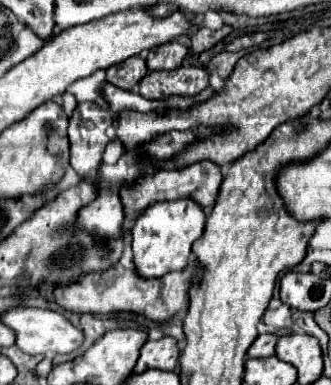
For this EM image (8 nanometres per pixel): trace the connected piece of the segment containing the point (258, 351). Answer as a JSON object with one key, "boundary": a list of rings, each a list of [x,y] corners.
{"boundary":[[[262,334],[248,348],[248,356],[250,358],[268,358],[268,356],[274,354],[276,342],[278,342],[278,336],[276,334]]]}

